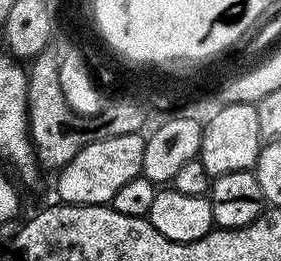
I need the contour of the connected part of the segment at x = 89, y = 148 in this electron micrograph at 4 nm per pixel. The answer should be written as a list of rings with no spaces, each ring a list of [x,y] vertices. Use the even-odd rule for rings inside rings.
[[[132,132],[96,140],[81,148],[79,154],[75,154],[75,158],[56,173],[57,192],[61,195],[58,197],[66,204],[108,205],[126,182],[141,175],[145,142],[146,137],[141,132]]]

